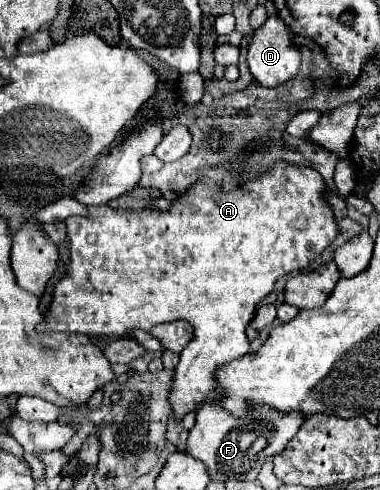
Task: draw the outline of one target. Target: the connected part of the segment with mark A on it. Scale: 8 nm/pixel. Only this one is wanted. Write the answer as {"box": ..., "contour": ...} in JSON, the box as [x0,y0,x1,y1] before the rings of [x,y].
{"box":[40,162,338,420],"contour":[[[238,162],[202,168],[200,184],[186,194],[178,194],[178,202],[168,212],[158,208],[122,212],[110,206],[88,206],[90,216],[72,216],[64,222],[70,238],[70,264],[66,276],[56,282],[54,300],[40,332],[80,332],[90,338],[124,336],[134,328],[148,332],[156,324],[188,320],[194,328],[194,338],[180,353],[170,390],[170,408],[178,420],[198,410],[218,388],[214,376],[220,366],[250,352],[250,340],[244,330],[256,304],[272,292],[274,282],[296,268],[310,266],[338,234],[332,208],[322,198],[324,180],[314,168],[276,162],[266,174],[242,188],[232,182],[226,182],[222,190],[214,188],[214,176],[236,176],[238,168]]]}

